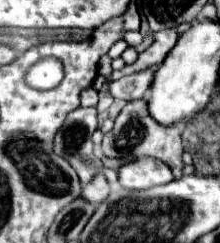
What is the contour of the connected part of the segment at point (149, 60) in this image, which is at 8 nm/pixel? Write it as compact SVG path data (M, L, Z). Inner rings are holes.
M179 29L157 31L153 45L147 51L139 53L139 59L133 65L127 65L127 67L121 70L113 71L111 79L117 80L123 76L137 73L139 69L149 69L149 67L159 65L167 57L167 53L173 49L173 45L177 43L177 39L179 39Z

